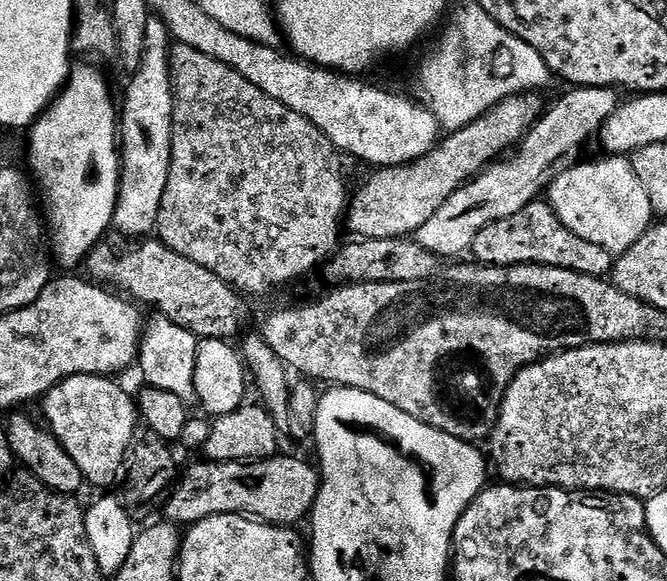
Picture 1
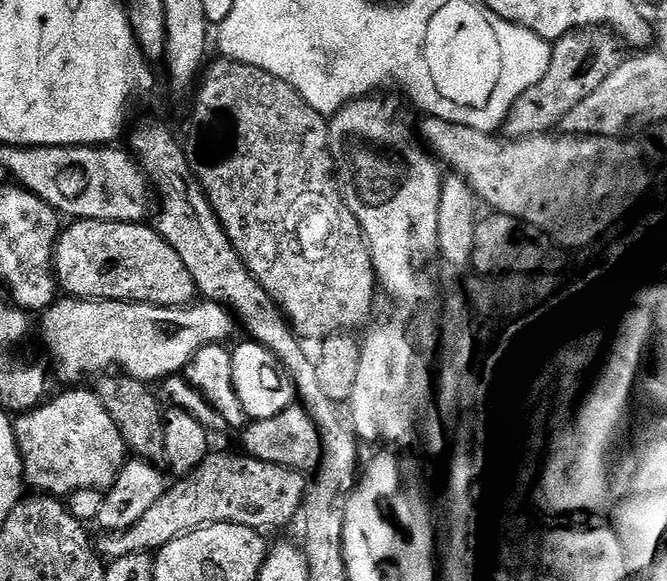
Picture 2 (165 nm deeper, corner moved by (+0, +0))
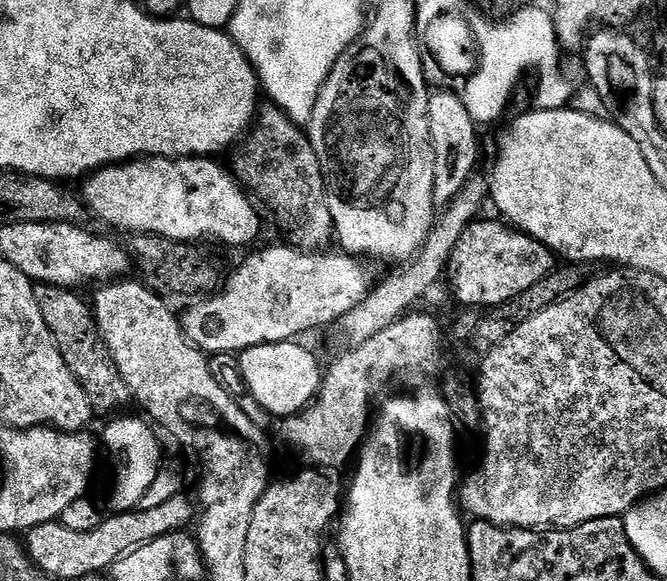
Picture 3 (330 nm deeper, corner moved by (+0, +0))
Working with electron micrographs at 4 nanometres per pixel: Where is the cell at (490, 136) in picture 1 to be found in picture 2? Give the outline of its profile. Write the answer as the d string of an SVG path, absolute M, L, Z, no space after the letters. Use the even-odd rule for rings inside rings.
M603 26L574 28L557 37L548 53L548 69L533 84L529 84L526 88L521 88L511 101L510 107L506 112L507 126L509 124L514 130L513 133L517 135L531 135L533 132L551 129L548 127L555 120L557 123L568 112L570 106L588 91L590 82L603 76L616 63L621 55L620 48L622 49L622 44L616 33L612 29Z

